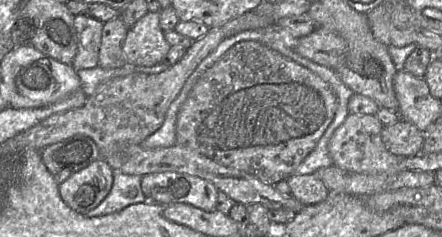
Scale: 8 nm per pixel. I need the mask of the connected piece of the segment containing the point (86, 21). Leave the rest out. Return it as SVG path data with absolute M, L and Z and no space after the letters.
M74 16L78 50L71 66L75 70L91 69L98 65L103 24L90 16Z

